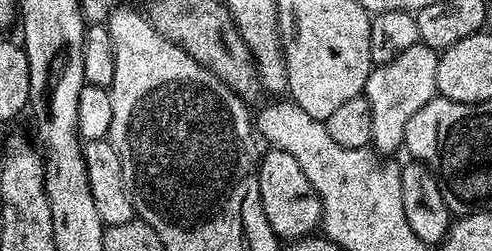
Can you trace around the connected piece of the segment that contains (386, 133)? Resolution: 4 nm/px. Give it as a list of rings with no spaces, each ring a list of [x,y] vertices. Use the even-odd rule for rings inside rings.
[[[419,42],[403,50],[399,58],[393,58],[386,64],[376,65],[369,73],[363,95],[371,106],[372,147],[378,153],[400,149],[405,143],[405,127],[407,122],[411,122],[415,110],[431,102],[437,95],[435,74],[437,73],[438,55],[438,49],[428,48]]]

